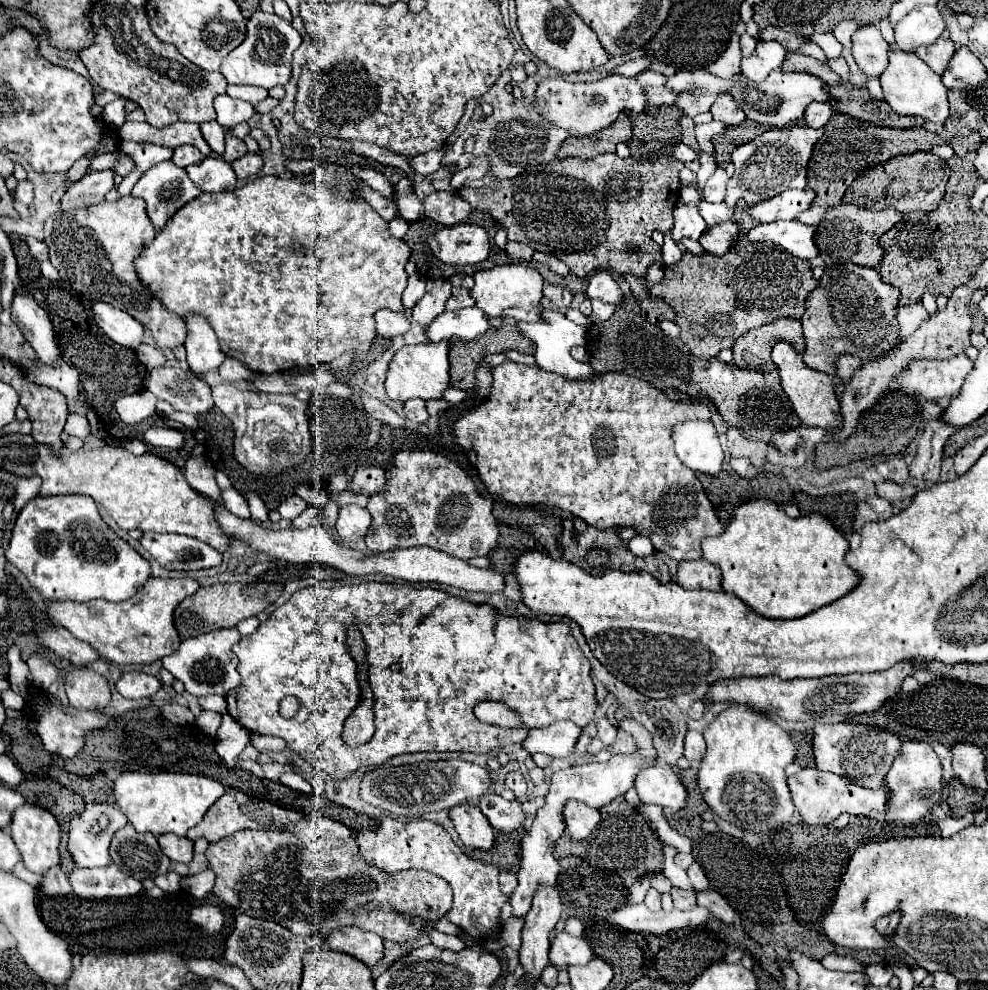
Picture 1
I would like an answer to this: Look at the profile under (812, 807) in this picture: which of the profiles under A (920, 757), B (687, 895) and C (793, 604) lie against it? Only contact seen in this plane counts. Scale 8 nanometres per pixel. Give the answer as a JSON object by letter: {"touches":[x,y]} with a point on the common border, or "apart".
{"A":{"touches":[890,793]},"B":"apart","C":"apart"}

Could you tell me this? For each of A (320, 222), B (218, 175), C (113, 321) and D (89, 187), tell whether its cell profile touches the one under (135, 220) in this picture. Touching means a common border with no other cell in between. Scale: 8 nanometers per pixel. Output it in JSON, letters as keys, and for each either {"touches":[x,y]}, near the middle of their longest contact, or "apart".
{"A":{"touches":[149,287]},"B":"apart","C":{"touches":[121,310]},"D":{"touches":[82,207]}}

